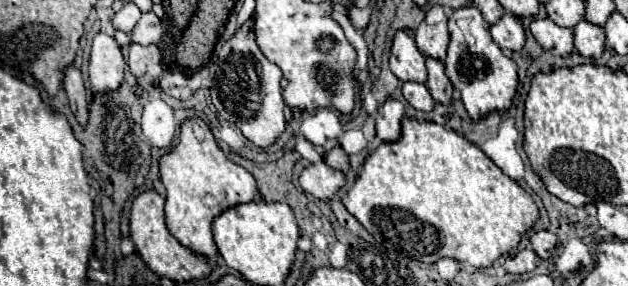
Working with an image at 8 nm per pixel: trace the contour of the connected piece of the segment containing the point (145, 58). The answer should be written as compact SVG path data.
M131 44L129 48L129 70L135 74L135 76L143 76L147 72L147 68L151 64L157 64L161 60L161 52L157 48L157 44L147 44L147 46L141 46L141 44Z

